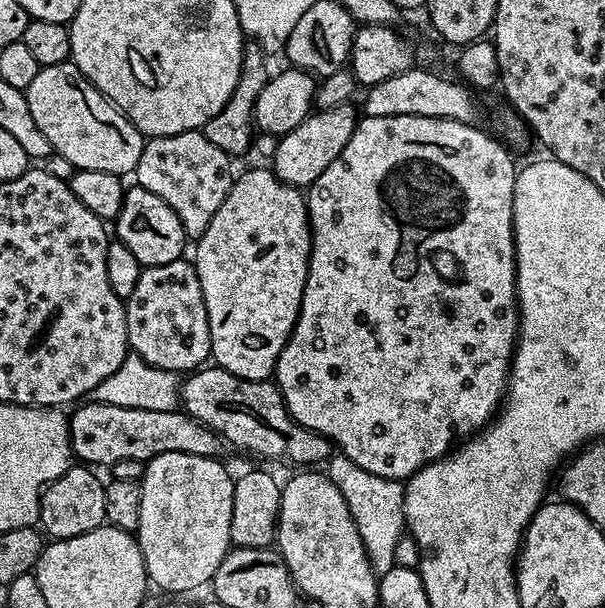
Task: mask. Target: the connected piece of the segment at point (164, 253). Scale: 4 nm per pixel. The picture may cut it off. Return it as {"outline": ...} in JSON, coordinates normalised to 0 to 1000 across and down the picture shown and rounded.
{"outline":[[[226,304],[208,308],[208,322],[192,362],[195,372],[193,398],[212,403],[212,411],[225,421],[225,429],[236,439],[278,436],[278,429],[302,424],[311,388],[304,370],[298,370],[298,357],[258,324],[258,317],[245,317],[245,311]]]}

